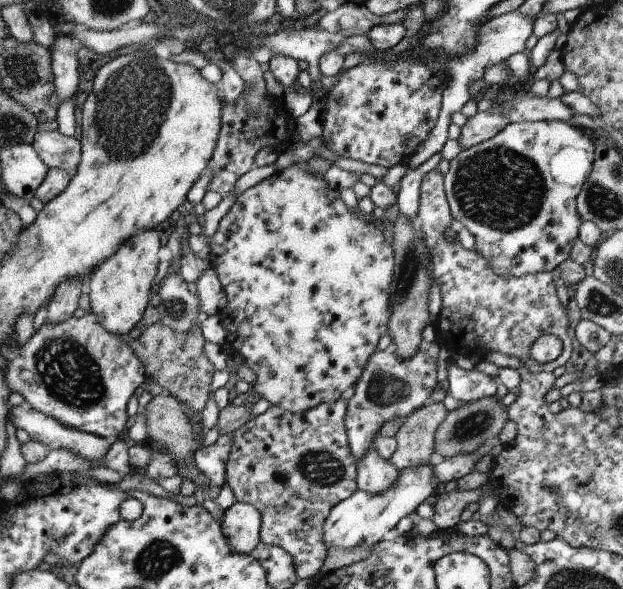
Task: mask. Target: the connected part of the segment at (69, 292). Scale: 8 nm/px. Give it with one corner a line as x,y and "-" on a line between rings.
70,277
63,280
47,304
46,321
58,324
70,318
78,308
78,300
83,296
82,290
84,290
82,279

